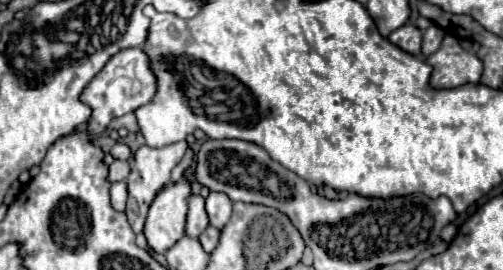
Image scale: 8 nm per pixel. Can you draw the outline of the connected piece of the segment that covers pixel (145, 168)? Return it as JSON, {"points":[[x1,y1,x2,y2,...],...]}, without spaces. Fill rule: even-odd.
{"points":[[180,141,180,143,172,143,172,145,166,145,166,147,160,147,160,149,152,149,152,147,144,145,144,147,140,147,136,151,134,163,132,163,132,171,130,171,128,179,126,179,126,183,128,183,126,217,128,217,128,223,130,223,130,227,132,227,134,233,142,233,150,203,170,183,170,171,182,161,186,149,188,149,186,141]]}

